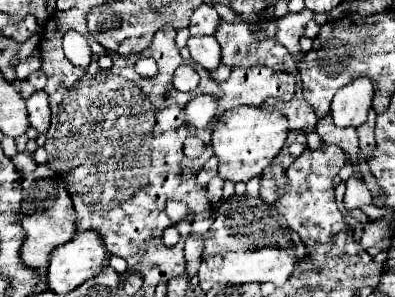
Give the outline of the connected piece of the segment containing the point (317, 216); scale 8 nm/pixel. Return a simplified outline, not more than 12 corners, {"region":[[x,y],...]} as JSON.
{"region":[[308,149],[274,207],[306,247],[348,227],[332,179],[346,153]]}

